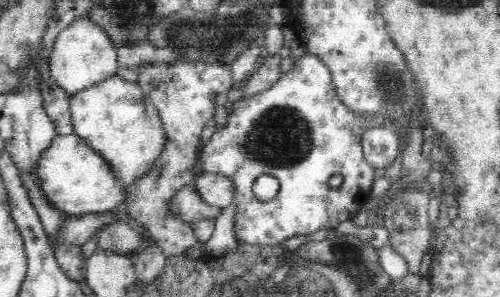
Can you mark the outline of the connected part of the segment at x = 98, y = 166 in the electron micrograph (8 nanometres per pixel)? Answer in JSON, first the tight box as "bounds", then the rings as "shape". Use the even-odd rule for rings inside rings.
{"bounds":[35,132,126,216],"shape":[[[74,132],[51,139],[49,146],[36,162],[35,176],[43,198],[50,206],[72,216],[116,209],[126,195],[123,192],[123,183],[115,176],[114,167]]]}

